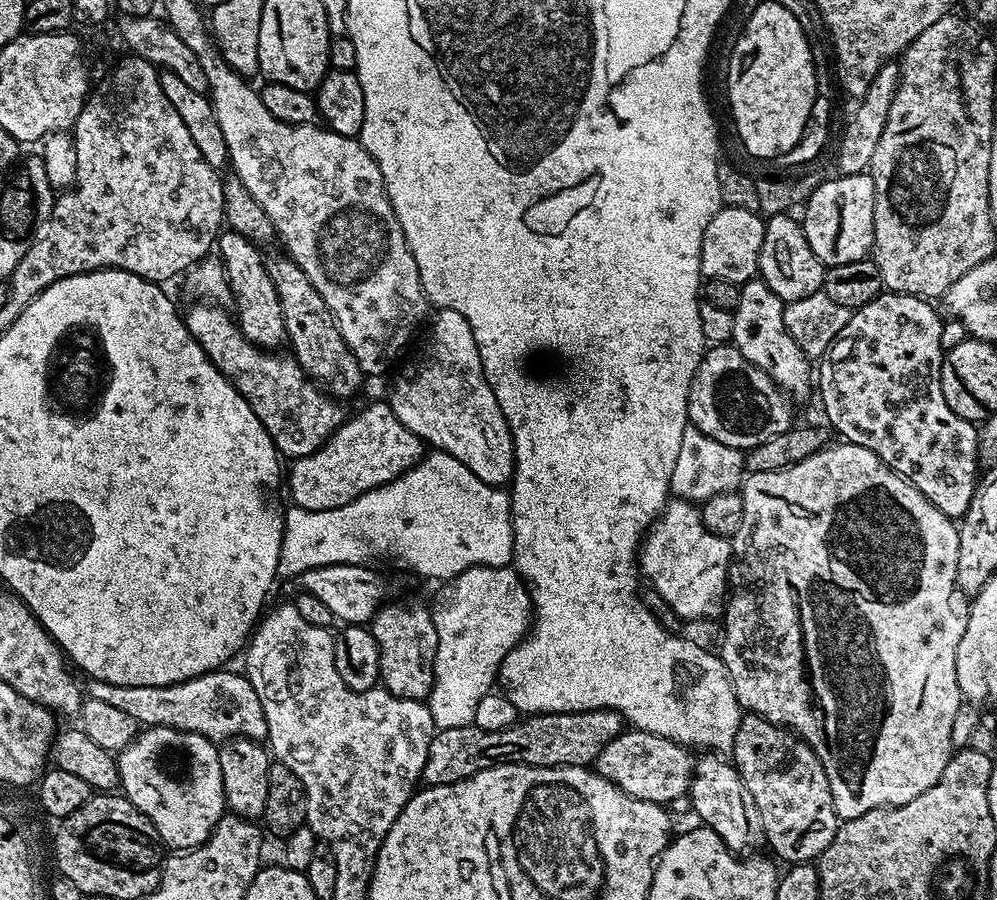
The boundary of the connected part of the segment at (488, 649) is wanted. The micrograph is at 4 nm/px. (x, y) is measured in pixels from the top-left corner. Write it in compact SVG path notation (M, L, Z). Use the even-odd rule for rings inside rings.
M515 567L467 568L449 584L452 585L445 590L440 605L432 612L438 630L438 654L432 693L426 703L437 729L457 728L475 721L478 702L493 691L506 654L527 636L534 615L528 586Z

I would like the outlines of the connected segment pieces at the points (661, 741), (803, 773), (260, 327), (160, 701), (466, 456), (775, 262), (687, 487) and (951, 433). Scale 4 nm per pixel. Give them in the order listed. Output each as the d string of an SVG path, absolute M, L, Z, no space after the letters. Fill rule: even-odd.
M625 730L604 747L602 754L598 754L594 770L634 798L668 806L671 800L689 795L694 771L694 756L690 753L685 745L670 738L639 730Z
M744 714L740 718L738 734L734 734L734 746L730 756L736 769L740 771L742 782L746 782L746 790L750 790L758 806L767 847L772 847L782 859L788 860L789 865L806 864L819 858L834 838L838 817L826 770L812 747L797 733L772 723L771 719L755 714Z
M231 230L221 231L218 237L218 259L224 265L224 273L228 279L228 291L231 299L236 299L236 308L240 311L238 323L240 333L251 344L257 344L265 350L280 350L285 347L286 318L282 314L282 302L278 298L278 290L268 273L265 257L260 257L261 249L242 234Z
M228 671L207 672L170 686L118 686L89 679L86 696L89 700L106 702L130 714L136 725L144 728L177 728L183 732L202 734L213 742L237 738L263 741L267 737L268 727L262 702L258 702L258 694L254 694L254 686L247 675Z
M439 309L435 313L437 316L432 320L432 329L428 332L428 341L420 348L420 353L405 366L400 372L400 377L396 380L396 385L392 388L392 397L390 403L394 414L398 418L398 422L402 422L402 426L406 426L406 430L410 430L425 445L431 446L435 451L445 452L454 458L458 458L458 462L462 462L462 466L466 466L466 470L470 470L478 478L482 478L482 482L499 486L499 484L507 485L511 481L514 470L516 469L516 455L514 454L514 442L512 435L508 429L506 418L502 414L502 410L498 406L498 398L494 398L494 390L490 386L490 382L484 373L482 366L482 358L478 354L478 346L474 342L474 330L470 326L470 322L466 322L466 318L462 318L462 314L458 314L458 310Z
M788 214L767 217L758 273L759 279L785 302L821 291L826 271L826 266L814 254L814 250L810 250L810 242L806 242L801 221L792 218Z
M690 424L683 431L681 449L678 452L674 472L671 474L669 491L677 499L701 504L715 494L735 491L741 485L745 474L745 453L741 449L728 447L702 434Z
M884 290L870 302L866 302L866 306L855 309L851 313L849 321L846 322L846 326L842 326L836 340L825 350L822 359L819 361L819 364L821 364L820 368L818 364L818 392L820 388L820 404L824 407L826 418L824 420L836 432L837 430L840 431L844 435L841 437L847 443L857 444L874 454L878 454L878 458L887 468L894 469L902 479L909 480L931 504L938 506L938 510L942 510L942 514L953 518L962 518L966 514L968 504L972 501L972 495L976 493L978 483L976 464L981 463L980 434L977 425L973 421L958 418L958 414L954 414L954 410L950 410L950 406L946 406L946 397L942 395L942 382L940 381L940 367L944 361L945 350L939 345L945 321L942 319L941 313L939 311L936 313L932 307L933 305L929 301L922 300L919 296L907 296L901 292Z

